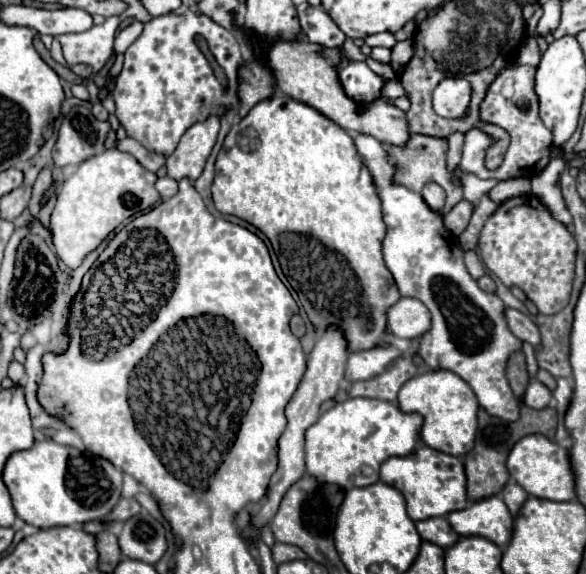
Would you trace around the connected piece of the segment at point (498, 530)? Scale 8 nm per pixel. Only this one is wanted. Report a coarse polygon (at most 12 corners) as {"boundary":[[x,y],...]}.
{"boundary":[[496,495],[446,515],[458,535],[508,545],[512,515]]}

